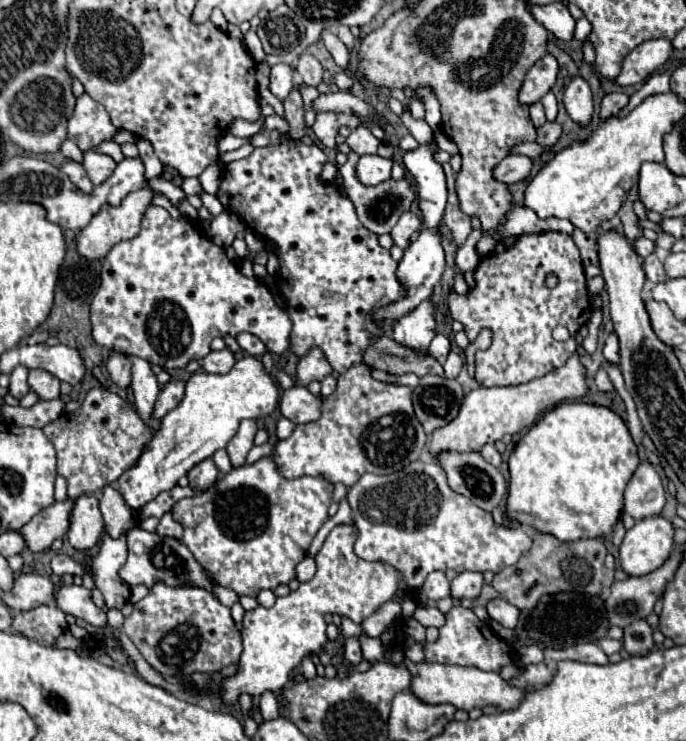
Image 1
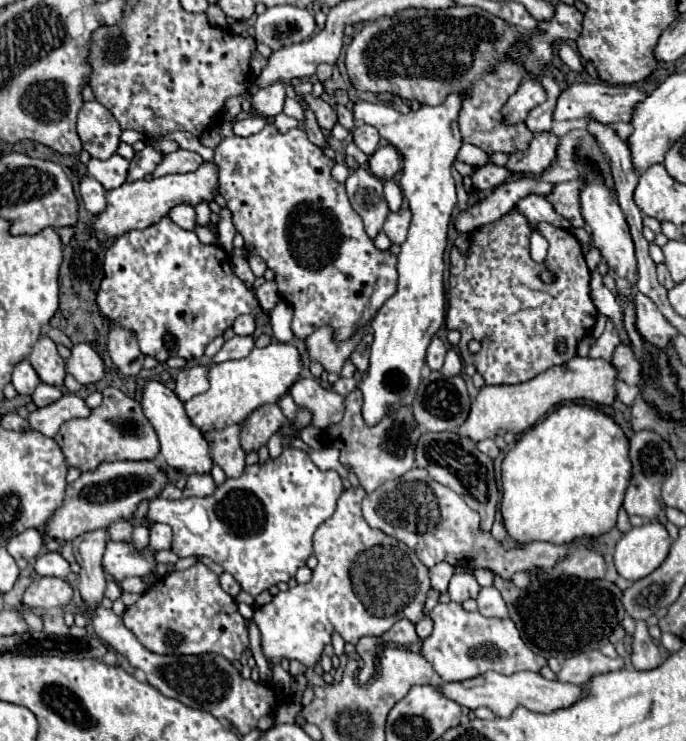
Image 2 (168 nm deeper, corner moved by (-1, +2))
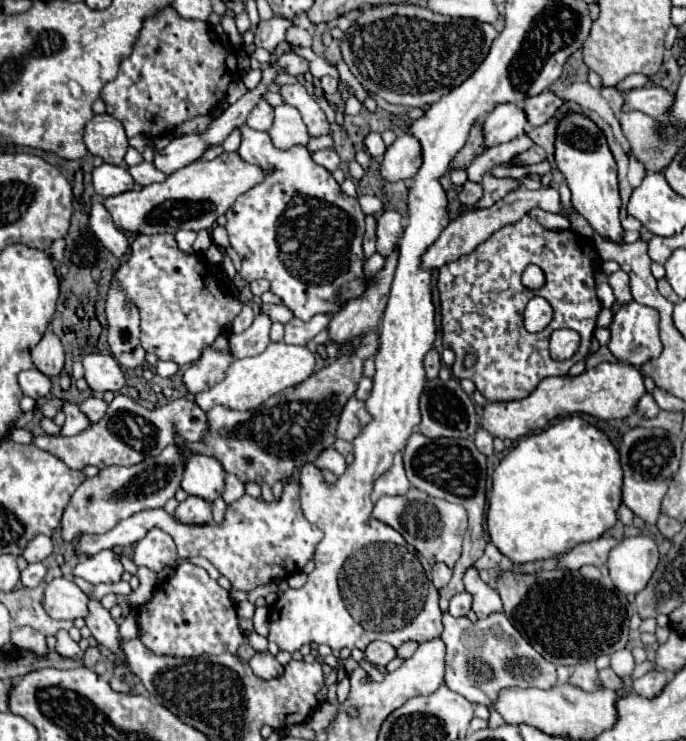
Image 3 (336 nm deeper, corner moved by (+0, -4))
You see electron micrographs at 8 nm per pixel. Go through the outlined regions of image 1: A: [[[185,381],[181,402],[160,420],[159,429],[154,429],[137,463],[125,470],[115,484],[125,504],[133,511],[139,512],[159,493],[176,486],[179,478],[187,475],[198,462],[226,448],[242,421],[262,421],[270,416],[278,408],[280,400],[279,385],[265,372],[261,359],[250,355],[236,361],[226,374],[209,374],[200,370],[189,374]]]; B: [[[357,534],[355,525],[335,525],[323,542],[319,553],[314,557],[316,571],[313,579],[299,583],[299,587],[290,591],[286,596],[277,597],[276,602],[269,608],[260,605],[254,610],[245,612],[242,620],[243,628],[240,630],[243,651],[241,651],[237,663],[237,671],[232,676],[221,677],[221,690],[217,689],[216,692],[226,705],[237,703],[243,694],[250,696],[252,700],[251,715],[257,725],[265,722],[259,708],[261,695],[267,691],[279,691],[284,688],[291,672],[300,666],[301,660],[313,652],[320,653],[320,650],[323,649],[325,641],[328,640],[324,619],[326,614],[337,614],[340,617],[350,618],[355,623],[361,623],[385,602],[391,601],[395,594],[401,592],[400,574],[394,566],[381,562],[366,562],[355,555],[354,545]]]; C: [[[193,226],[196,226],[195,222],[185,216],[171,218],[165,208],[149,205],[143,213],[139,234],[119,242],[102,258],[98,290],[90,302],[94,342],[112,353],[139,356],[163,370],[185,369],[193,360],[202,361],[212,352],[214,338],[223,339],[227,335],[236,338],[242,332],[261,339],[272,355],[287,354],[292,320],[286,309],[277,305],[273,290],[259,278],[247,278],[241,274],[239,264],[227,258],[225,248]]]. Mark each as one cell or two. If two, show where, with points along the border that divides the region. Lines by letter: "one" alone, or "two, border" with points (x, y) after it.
A: one
B: one
C: one

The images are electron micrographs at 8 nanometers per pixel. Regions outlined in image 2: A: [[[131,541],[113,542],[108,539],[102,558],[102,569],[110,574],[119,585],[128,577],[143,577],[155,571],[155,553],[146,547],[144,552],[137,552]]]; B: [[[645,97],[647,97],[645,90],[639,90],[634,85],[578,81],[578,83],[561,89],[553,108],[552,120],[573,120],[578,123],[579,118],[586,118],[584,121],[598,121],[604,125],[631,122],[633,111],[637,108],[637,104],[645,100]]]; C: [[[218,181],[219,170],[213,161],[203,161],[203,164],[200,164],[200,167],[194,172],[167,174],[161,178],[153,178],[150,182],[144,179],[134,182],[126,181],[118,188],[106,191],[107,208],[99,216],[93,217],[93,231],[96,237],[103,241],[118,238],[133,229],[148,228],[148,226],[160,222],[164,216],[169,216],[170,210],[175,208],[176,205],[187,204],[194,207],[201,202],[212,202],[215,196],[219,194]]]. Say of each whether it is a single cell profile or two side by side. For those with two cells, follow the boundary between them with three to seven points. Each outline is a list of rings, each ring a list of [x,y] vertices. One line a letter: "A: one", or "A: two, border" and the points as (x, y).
A: one
B: one
C: one

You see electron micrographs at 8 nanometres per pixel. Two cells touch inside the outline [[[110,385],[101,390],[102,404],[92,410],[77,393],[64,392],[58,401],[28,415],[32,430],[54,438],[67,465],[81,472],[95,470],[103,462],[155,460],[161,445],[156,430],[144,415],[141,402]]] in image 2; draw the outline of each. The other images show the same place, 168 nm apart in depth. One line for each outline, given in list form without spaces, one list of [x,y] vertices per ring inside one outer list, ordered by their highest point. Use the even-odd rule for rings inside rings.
[[[110,385],[101,390],[102,404],[92,411],[88,418],[76,418],[64,422],[56,437],[67,465],[81,472],[95,470],[103,462],[155,460],[158,458],[161,445],[156,430],[144,415],[141,402],[129,397]]]
[[[64,392],[63,396],[53,404],[31,411],[27,420],[32,430],[54,438],[64,422],[76,418],[88,418],[92,415],[92,411],[92,408],[86,405],[84,398],[77,393]]]

